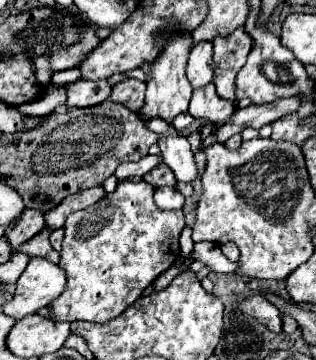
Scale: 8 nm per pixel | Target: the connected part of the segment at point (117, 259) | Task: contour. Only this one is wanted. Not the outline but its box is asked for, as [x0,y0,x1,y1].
[48,181,186,323]

